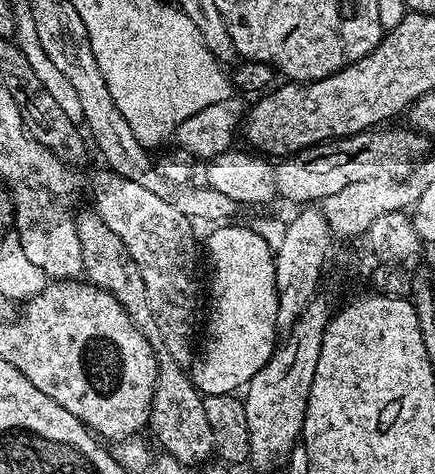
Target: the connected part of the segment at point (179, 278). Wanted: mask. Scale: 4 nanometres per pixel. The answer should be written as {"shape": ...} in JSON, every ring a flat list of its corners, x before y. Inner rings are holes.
{"shape":[[108,169,95,179,91,191,95,194,94,210,109,225,109,229,129,249,137,269,141,269,141,277,145,280,145,293,149,293,149,305,153,309,155,318,155,331,163,338,163,347,166,354,174,363,187,365,192,362,193,354,191,350,196,350,197,335,195,339,195,266,201,263,201,247,195,244,195,231,193,220,181,213,174,205,169,205,151,190,146,190,144,186,137,185,134,181,129,181,126,177,121,177,117,173]]}

